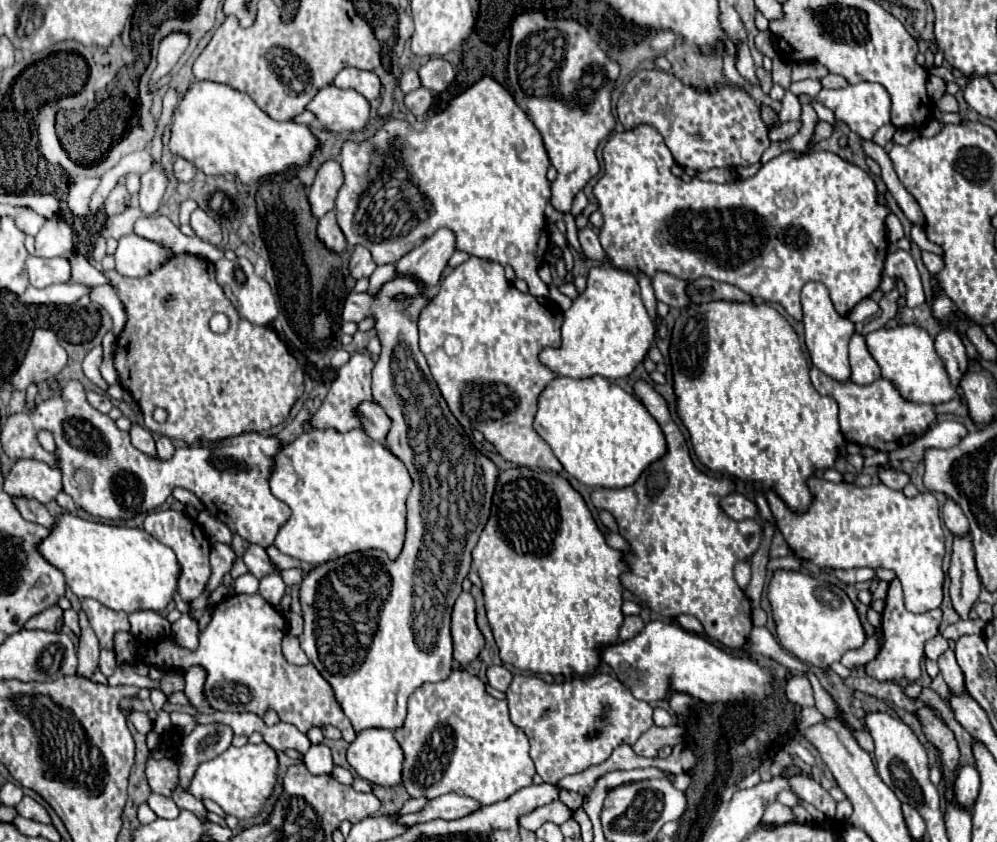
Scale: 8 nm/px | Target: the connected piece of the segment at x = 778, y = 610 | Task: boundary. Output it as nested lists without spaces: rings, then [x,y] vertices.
[[[776,570],[768,586],[768,600],[776,620],[778,642],[806,664],[830,666],[832,662],[839,662],[844,652],[862,648],[866,642],[856,606],[836,584],[826,584],[800,572]]]

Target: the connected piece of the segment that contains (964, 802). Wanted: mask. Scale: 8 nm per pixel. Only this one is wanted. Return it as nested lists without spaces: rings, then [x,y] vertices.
[[[960,766],[956,780],[952,784],[954,790],[954,804],[960,808],[972,808],[976,798],[978,798],[978,790],[980,790],[980,774],[976,770],[976,766]]]

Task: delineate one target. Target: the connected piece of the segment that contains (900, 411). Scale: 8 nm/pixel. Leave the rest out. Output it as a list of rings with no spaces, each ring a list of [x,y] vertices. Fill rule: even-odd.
[[[812,368],[810,380],[820,394],[830,396],[838,402],[840,430],[848,442],[860,446],[870,446],[882,452],[894,452],[920,438],[928,430],[928,426],[936,420],[932,406],[924,406],[900,398],[898,390],[884,378],[880,378],[880,382],[874,382],[872,386],[856,386],[850,380],[844,384],[836,382],[828,378],[824,372]]]

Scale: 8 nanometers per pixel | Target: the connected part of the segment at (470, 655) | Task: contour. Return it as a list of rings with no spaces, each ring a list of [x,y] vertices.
[[[462,592],[452,608],[454,660],[460,666],[474,662],[484,648],[484,636],[476,626],[476,606],[470,592]]]

